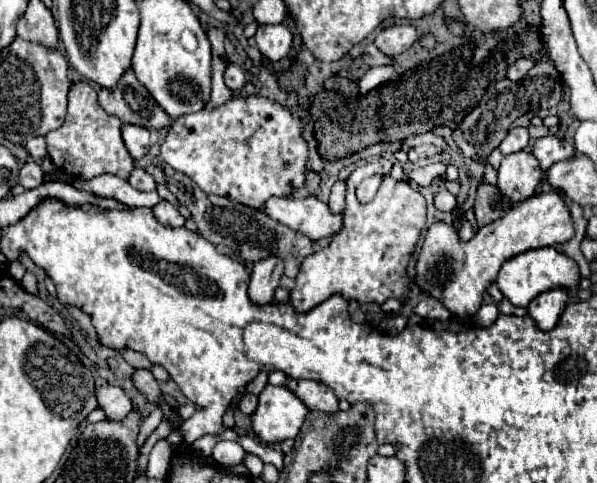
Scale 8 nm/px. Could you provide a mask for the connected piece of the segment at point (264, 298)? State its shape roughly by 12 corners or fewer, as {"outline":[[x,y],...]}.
{"outline":[[277,257],[257,261],[249,277],[249,299],[255,305],[273,301],[283,275]]}

